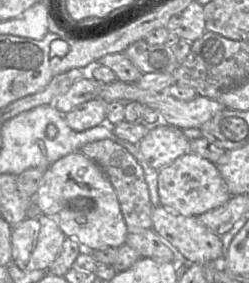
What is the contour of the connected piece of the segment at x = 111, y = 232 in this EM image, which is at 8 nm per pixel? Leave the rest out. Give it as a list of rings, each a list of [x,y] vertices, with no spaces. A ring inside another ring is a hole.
[[[80,151],[50,165],[31,200],[58,224],[66,237],[76,240],[85,250],[118,248],[126,242],[128,228],[115,189],[102,169]]]

